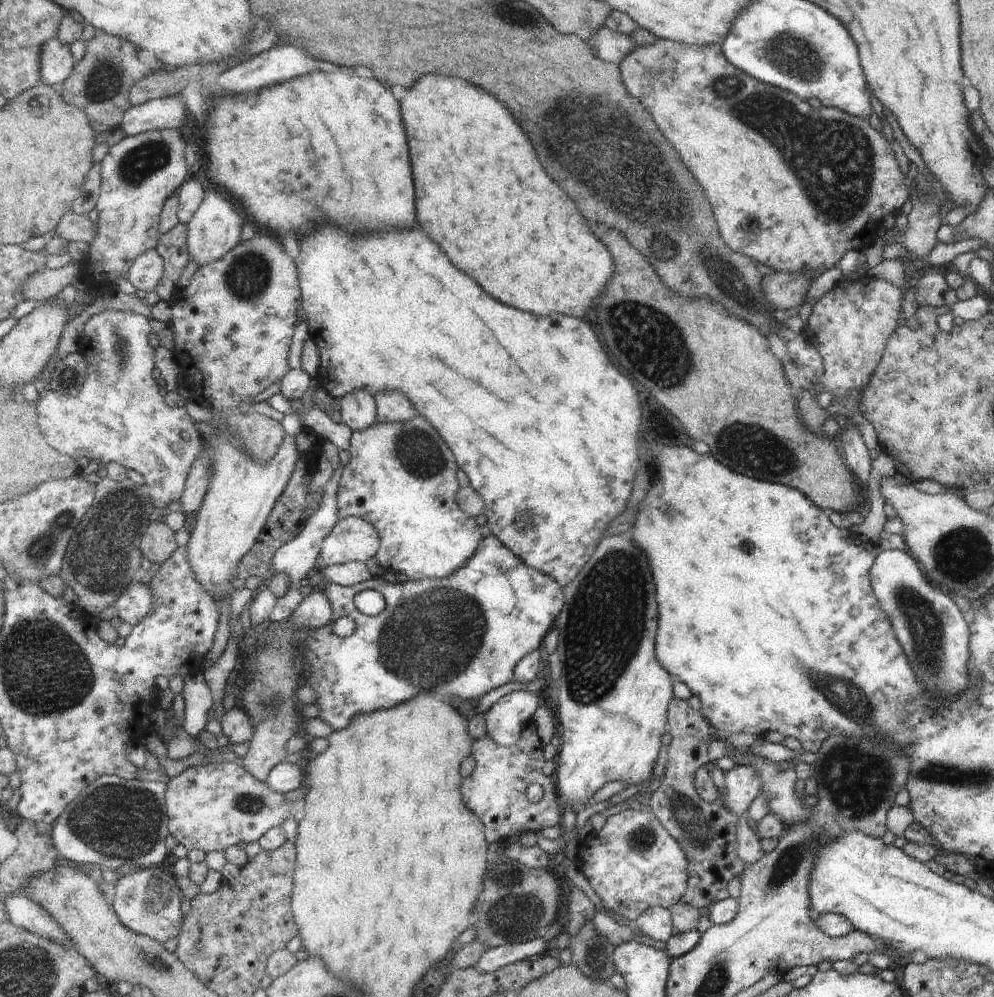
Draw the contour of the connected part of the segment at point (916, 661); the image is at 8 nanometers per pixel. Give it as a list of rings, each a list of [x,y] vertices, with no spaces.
[[[898,549],[881,550],[876,555],[870,568],[870,584],[926,690],[942,698],[964,690],[968,684],[970,630],[949,592],[932,588],[919,562],[907,550]]]

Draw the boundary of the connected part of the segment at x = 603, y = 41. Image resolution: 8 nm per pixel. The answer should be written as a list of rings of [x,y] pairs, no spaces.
[[[605,26],[598,28],[592,37],[587,39],[592,44],[592,48],[595,48],[604,60],[619,65],[626,56],[630,56],[639,46],[636,44],[636,40],[632,40],[631,34],[618,33]]]

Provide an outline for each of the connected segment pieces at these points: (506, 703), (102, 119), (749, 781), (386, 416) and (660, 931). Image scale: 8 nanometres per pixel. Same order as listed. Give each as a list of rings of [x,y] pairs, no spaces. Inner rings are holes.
[[[514,691],[500,698],[486,713],[488,734],[500,746],[514,747],[522,740],[524,727],[537,710],[538,694]]]
[[[105,35],[86,43],[86,54],[77,64],[74,74],[55,89],[68,104],[83,108],[91,116],[92,126],[97,133],[116,131],[124,122],[124,116],[131,105],[131,90],[137,82],[154,71],[152,66],[140,60],[140,48],[132,41]]]
[[[736,765],[724,772],[724,796],[721,795],[720,804],[739,820],[746,817],[750,802],[760,794],[760,788],[762,780],[752,766]]]
[[[382,392],[376,396],[379,420],[380,424],[386,424],[386,422],[408,422],[408,420],[414,420],[418,418],[420,412],[418,408],[414,406],[414,402],[402,394],[402,392]]]
[[[661,906],[649,908],[637,920],[637,927],[647,936],[665,943],[672,938],[676,931],[672,910]]]

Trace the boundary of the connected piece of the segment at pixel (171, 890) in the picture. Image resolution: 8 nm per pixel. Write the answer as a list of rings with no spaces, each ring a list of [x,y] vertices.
[[[161,866],[145,867],[132,876],[122,878],[118,884],[113,903],[120,920],[128,928],[162,944],[170,939],[179,939],[184,934],[186,916],[182,910],[183,893],[176,874],[166,872]]]

